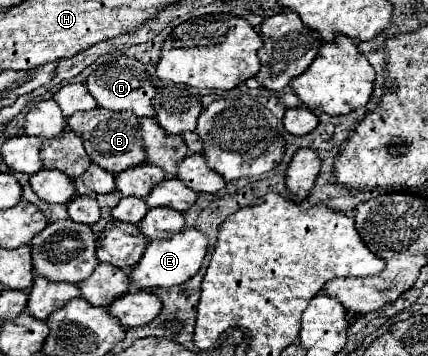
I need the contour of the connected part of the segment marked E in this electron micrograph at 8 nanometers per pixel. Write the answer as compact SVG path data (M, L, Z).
M193 228L179 232L169 240L153 240L143 250L141 260L129 270L129 280L131 280L129 292L135 292L135 286L137 290L157 290L157 288L167 290L171 286L179 286L201 268L205 254L207 254L207 238L205 234Z

